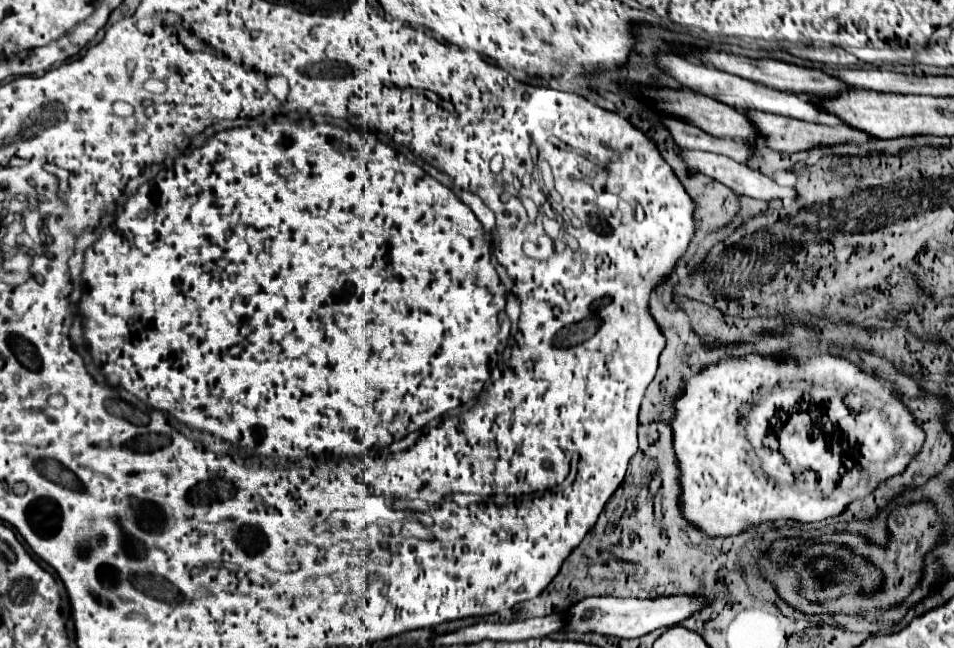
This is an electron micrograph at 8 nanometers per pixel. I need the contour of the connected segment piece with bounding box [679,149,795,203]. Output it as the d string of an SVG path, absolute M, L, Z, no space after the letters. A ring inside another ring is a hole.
M681 149L679 155L681 155L681 159L685 159L685 165L691 171L697 171L697 173L707 175L707 177L711 177L711 179L727 185L729 189L733 189L739 195L747 195L747 197L755 197L755 199L763 199L763 201L781 199L785 203L795 197L795 189L793 187L779 187L773 179L765 177L763 173L751 169L745 163L737 163L737 161L725 157L725 155L715 155L715 153L705 153L705 151L689 151L689 149Z

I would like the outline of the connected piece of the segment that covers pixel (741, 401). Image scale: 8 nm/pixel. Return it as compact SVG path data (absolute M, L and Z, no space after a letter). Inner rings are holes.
M747 355L745 359L731 357L725 361L719 361L717 365L709 365L701 373L689 377L685 393L673 403L673 407L675 407L675 419L673 419L675 455L679 459L679 471L681 471L679 483L683 489L683 495L681 495L683 517L687 521L691 521L693 525L701 527L709 535L735 535L735 533L745 531L747 527L757 527L759 523L773 521L773 519L797 519L801 523L811 523L811 521L821 521L827 517L837 517L847 507L849 501L853 501L859 495L861 497L869 495L877 487L879 481L905 471L913 453L917 453L923 445L923 433L919 427L915 427L913 415L901 403L895 389L889 383L881 383L875 375L871 375L869 381L863 383L863 373L859 371L859 367L855 367L853 363L845 363L845 361L835 361L835 365L833 365L831 359L819 359L819 369L811 367L811 373L809 373L809 363L803 363L803 361L779 363L775 357L759 357L759 355ZM801 379L807 379L809 383L813 383L813 387L823 391L821 395L825 395L825 399L813 399L813 401L815 401L815 407L819 409L819 415L825 413L825 415L829 415L829 419L827 417L813 419L811 411L807 411L809 407L813 407L813 401L799 401L799 387L789 387L789 383L801 383ZM829 389L831 389L831 393L837 393L837 399L827 399ZM751 395L759 395L759 399L755 403L751 403ZM745 441L751 447L747 453L745 453Z

